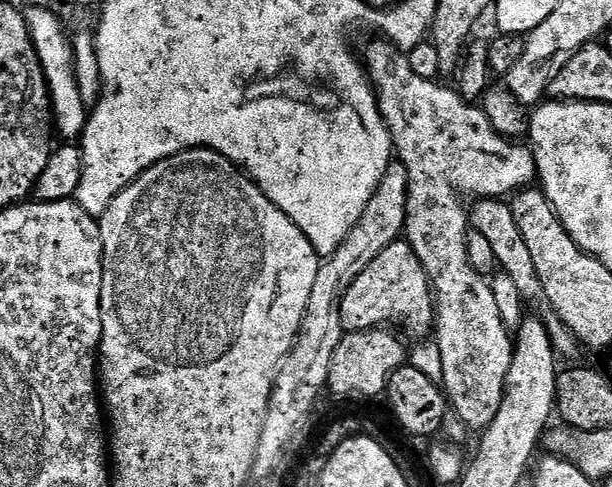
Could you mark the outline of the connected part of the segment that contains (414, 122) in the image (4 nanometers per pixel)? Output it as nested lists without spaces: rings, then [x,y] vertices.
[[[381,39],[375,40],[366,49],[364,62],[367,64],[368,78],[375,88],[377,106],[380,107],[385,126],[393,137],[396,154],[409,173],[408,221],[405,223],[404,238],[413,246],[413,252],[425,266],[435,294],[435,342],[443,357],[444,392],[452,410],[457,410],[458,417],[467,426],[474,427],[477,433],[481,433],[491,425],[491,421],[495,421],[503,405],[515,339],[499,313],[498,292],[493,291],[490,280],[477,272],[469,260],[469,202],[509,197],[528,188],[532,184],[529,182],[532,179],[534,182],[539,175],[537,157],[528,146],[524,147],[524,142],[502,135],[497,126],[486,117],[484,110],[476,102],[466,100],[459,90],[452,86],[440,87],[439,84],[424,79],[409,64],[410,56],[392,42],[389,43],[384,43]]]

